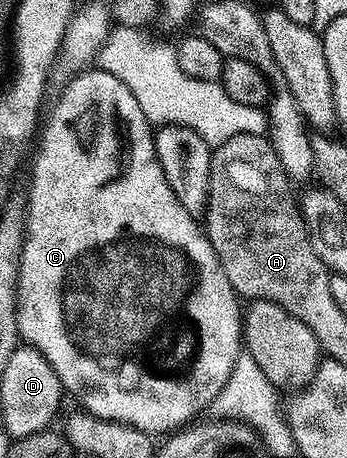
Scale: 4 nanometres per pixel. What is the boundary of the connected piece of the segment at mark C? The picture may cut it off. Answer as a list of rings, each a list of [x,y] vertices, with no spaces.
[[[98,67],[74,74],[62,89],[59,102],[52,107],[51,115],[48,119],[46,116],[42,126],[38,138],[39,154],[31,171],[31,191],[25,195],[27,234],[21,251],[21,275],[17,283],[19,336],[30,348],[39,349],[41,355],[45,355],[53,371],[57,371],[64,390],[68,394],[75,393],[86,412],[101,419],[132,425],[142,433],[167,435],[194,422],[202,409],[210,410],[213,399],[217,399],[221,387],[225,387],[233,371],[233,363],[237,363],[244,348],[241,298],[229,279],[225,279],[225,271],[209,243],[204,226],[189,215],[189,211],[181,207],[177,195],[173,195],[173,187],[169,187],[169,179],[165,179],[165,171],[161,171],[161,163],[157,159],[153,126],[145,119],[145,111],[141,111],[137,99],[133,99],[133,91],[129,91],[121,79]]]

